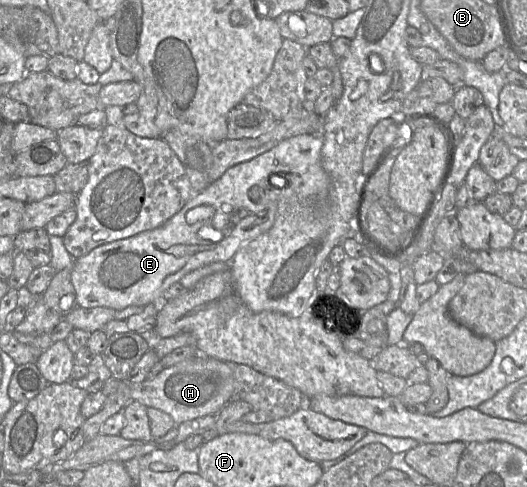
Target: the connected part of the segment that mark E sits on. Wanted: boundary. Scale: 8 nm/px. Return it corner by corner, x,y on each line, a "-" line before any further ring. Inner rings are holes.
319,134
285,139
269,151
227,169
203,191
194,193
183,208
160,227
100,245
74,259
71,280
79,307
109,307
120,311
133,305
161,303
164,291
188,273
212,263
230,264
241,246
274,224
278,202
261,198
257,186
294,191
302,204
324,202
329,195
331,179
322,167
322,146
-
202,205
214,208
212,219
189,225
187,213
-
203,225
211,225
223,234
223,238
217,243
200,239
197,231

